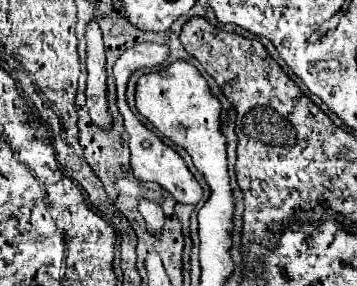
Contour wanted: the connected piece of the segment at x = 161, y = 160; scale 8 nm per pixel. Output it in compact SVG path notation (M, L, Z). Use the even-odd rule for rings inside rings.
M124 52L118 56L116 64L114 64L114 80L116 80L116 106L124 118L124 130L128 132L130 136L130 152L132 152L132 158L130 158L130 166L134 170L134 176L140 180L140 182L154 182L158 186L162 186L164 190L168 190L176 202L180 204L198 204L200 198L202 198L202 186L194 180L192 172L186 168L182 156L178 152L174 152L170 146L166 146L152 130L148 130L146 126L140 124L140 120L132 114L132 110L128 108L126 104L126 84L128 84L128 78L134 70L138 68L130 68L130 62L128 62L128 54L130 52ZM124 56L126 56L126 64L124 64Z

